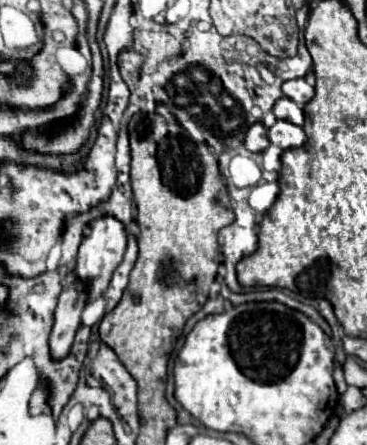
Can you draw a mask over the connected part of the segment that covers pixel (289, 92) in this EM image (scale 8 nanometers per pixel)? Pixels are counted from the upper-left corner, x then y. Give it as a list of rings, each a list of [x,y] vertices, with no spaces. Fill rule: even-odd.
[[[290,79],[282,85],[282,91],[288,99],[298,105],[306,105],[314,97],[314,87],[306,83],[306,79]]]

